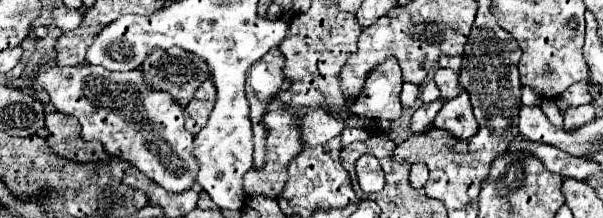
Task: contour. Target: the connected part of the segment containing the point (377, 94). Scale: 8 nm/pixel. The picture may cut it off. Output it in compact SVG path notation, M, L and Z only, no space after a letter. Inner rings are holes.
M388 57L382 65L370 71L366 77L362 95L352 103L350 113L354 115L370 115L378 121L396 121L402 115L400 91L402 91L402 73L398 61Z

